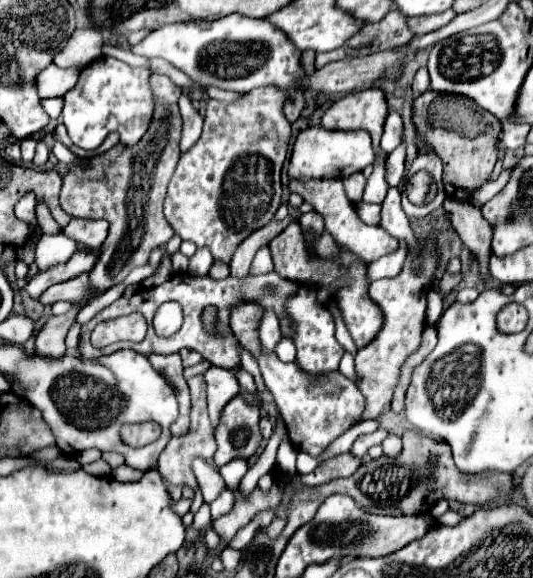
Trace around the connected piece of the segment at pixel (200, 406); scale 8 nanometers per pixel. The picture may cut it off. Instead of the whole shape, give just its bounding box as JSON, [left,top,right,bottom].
[157,375,217,491]

